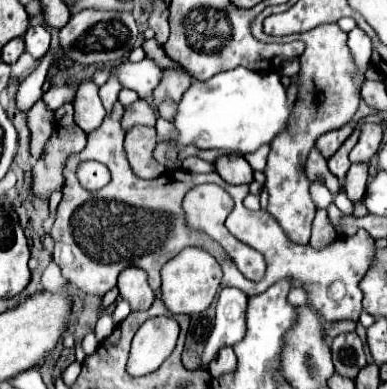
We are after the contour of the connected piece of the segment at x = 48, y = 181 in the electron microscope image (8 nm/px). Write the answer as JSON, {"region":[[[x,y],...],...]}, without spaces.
{"region":[[[56,125],[48,139],[42,157],[32,165],[32,193],[48,199],[54,191],[62,189],[62,167],[68,155],[84,149],[84,131],[80,127],[66,129]]]}

